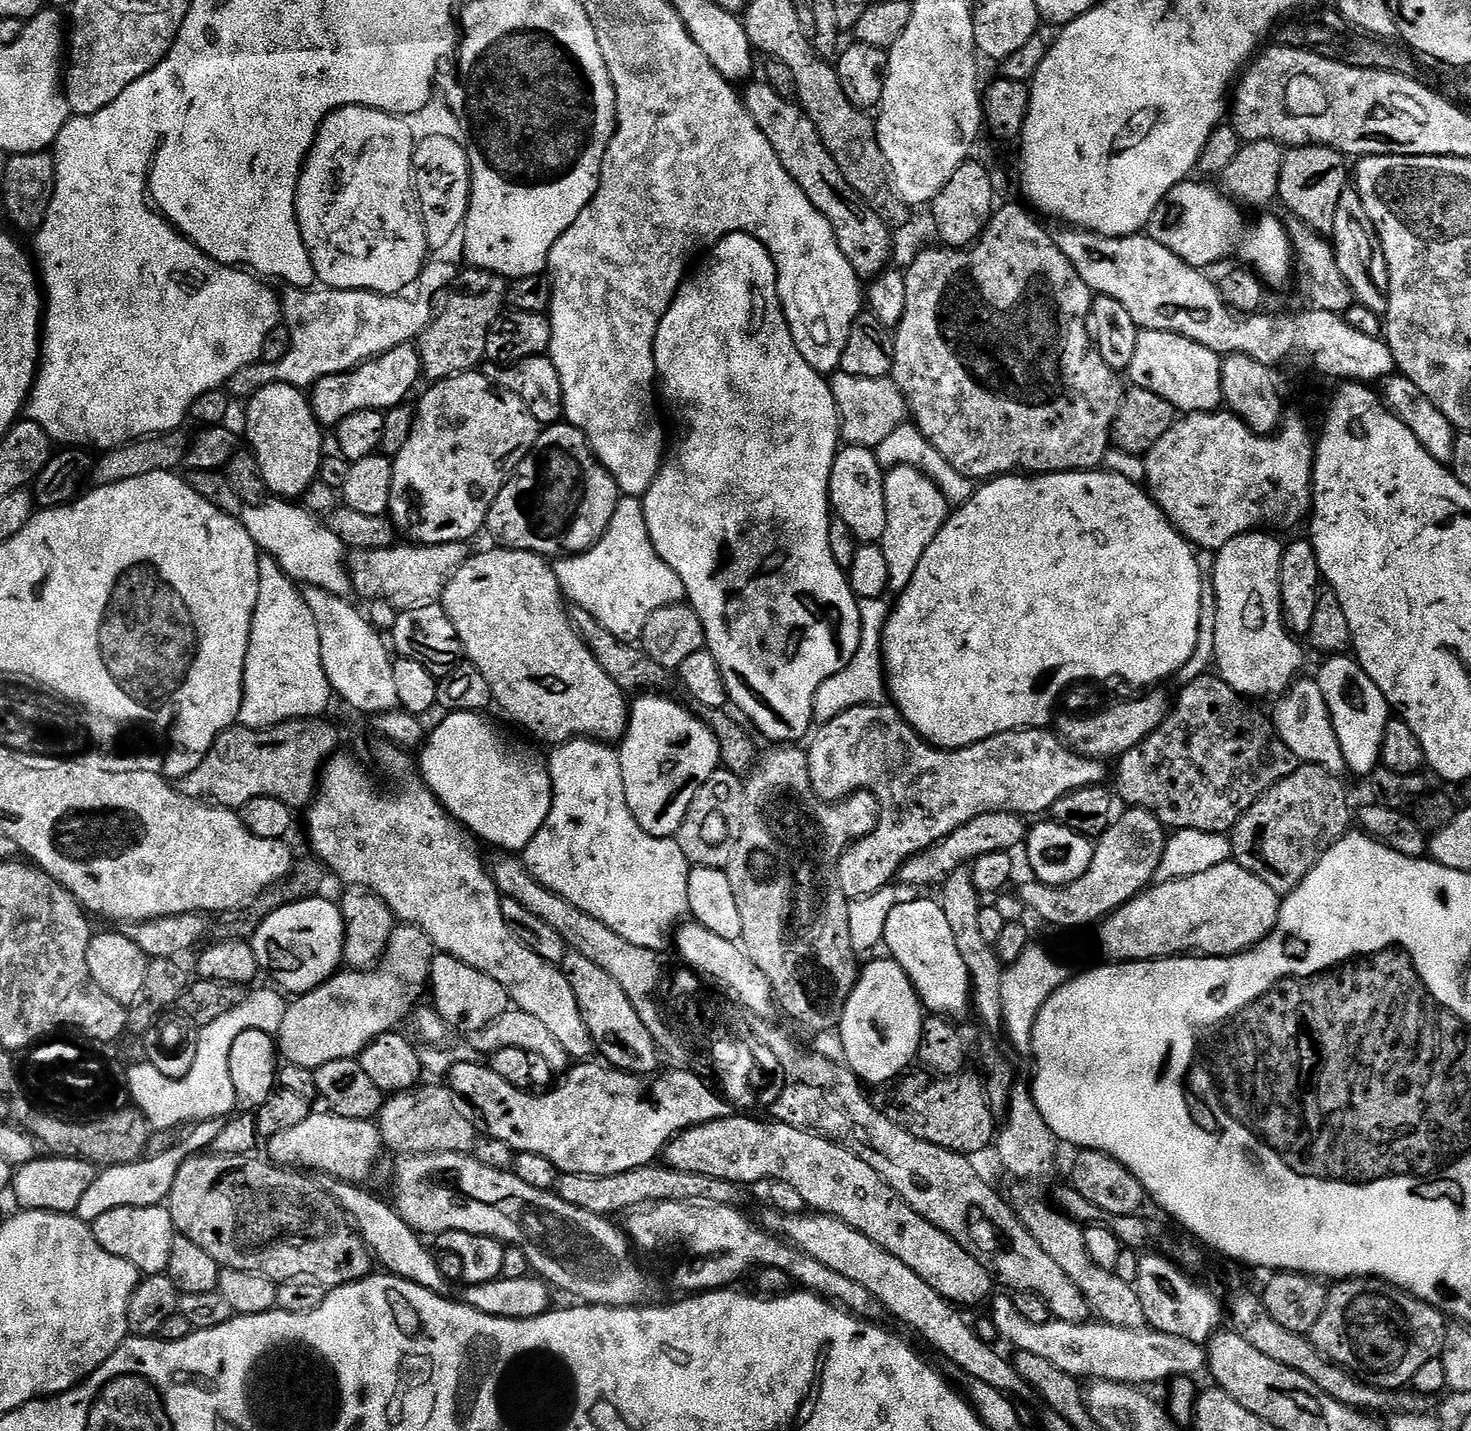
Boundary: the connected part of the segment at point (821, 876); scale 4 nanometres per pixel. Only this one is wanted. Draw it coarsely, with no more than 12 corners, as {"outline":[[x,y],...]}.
{"outline":[[807,751],[747,777],[726,871],[779,1007],[839,1029],[858,979],[842,854],[874,794],[823,800]]}

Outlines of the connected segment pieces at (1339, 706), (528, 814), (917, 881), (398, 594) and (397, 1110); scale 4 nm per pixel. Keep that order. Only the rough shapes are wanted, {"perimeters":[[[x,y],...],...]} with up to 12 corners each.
{"perimeters":[[[1327,657],[1314,679],[1344,767],[1380,764],[1388,703],[1359,660]],[[450,712],[419,775],[452,819],[508,854],[546,822],[545,757]],[[1014,812],[978,814],[911,856],[903,887],[943,886],[982,854],[1015,853],[1030,831]],[[465,542],[353,551],[355,595],[397,613],[441,603]],[[440,1082],[389,1095],[383,1147],[471,1153],[478,1124]]]}

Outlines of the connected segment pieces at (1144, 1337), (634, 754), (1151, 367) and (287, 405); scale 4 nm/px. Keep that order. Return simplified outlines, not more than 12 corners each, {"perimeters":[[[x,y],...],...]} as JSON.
{"perimeters":[[[990,1317],[1016,1352],[1092,1382],[1148,1386],[1205,1371],[1186,1338],[1103,1322]],[[630,704],[618,748],[642,830],[675,837],[718,770],[699,715]],[[1141,330],[1126,376],[1180,414],[1224,404],[1222,357]],[[271,384],[247,401],[250,451],[276,498],[320,474],[309,397]]]}

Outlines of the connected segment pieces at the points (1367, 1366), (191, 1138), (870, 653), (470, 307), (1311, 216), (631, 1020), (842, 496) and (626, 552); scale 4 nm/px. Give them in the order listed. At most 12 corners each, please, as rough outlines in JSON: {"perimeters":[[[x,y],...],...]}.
{"perimeters":[[[1375,1278],[1328,1288],[1310,1339],[1375,1388],[1439,1360],[1443,1312]],[[227,1119],[203,1120],[163,1154],[103,1169],[75,1210],[91,1224],[122,1206],[163,1205],[178,1170]],[[890,604],[860,605],[858,654],[818,686],[813,717],[886,700]],[[468,270],[418,338],[432,382],[479,369],[510,284]],[[1321,144],[1288,148],[1279,203],[1331,233],[1349,161]],[[571,950],[558,967],[593,1049],[621,1072],[653,1075],[661,1057],[630,998]],[[873,449],[837,451],[835,519],[860,544],[886,534],[885,469]],[[643,503],[557,559],[565,597],[625,642],[685,599]]]}

